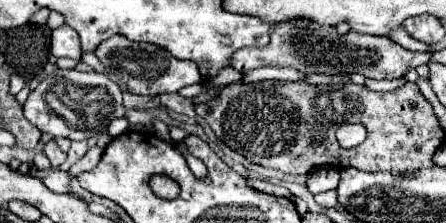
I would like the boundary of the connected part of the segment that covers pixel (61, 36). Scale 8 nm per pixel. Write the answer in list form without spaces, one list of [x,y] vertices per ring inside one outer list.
[[[61,25],[57,29],[53,29],[51,33],[51,53],[55,57],[69,57],[79,61],[81,59],[81,43],[79,43],[79,35],[75,33],[75,29],[71,29],[69,25]]]

